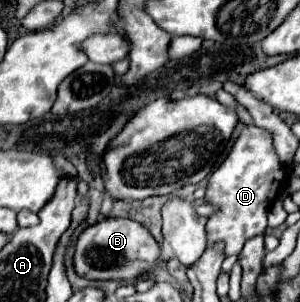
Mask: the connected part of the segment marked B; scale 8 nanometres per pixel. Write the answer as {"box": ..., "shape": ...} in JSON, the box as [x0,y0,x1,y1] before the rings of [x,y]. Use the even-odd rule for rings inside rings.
{"box":[74,217,160,279],"shape":[[[106,217],[88,225],[76,239],[74,247],[74,271],[86,279],[136,279],[152,271],[160,257],[160,249],[154,237],[136,221]]]}

